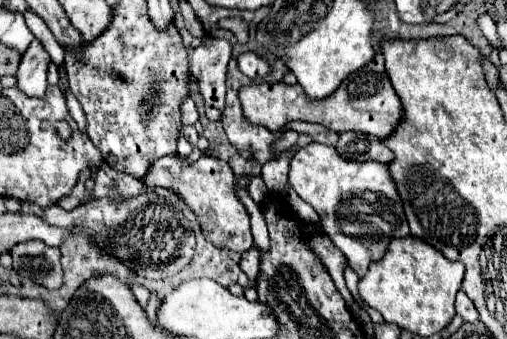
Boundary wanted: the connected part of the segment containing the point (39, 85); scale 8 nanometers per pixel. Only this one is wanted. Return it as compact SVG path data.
M32 40L28 50L22 56L20 68L18 68L18 88L34 98L42 98L46 92L46 72L50 66L50 54L44 50L40 40Z

